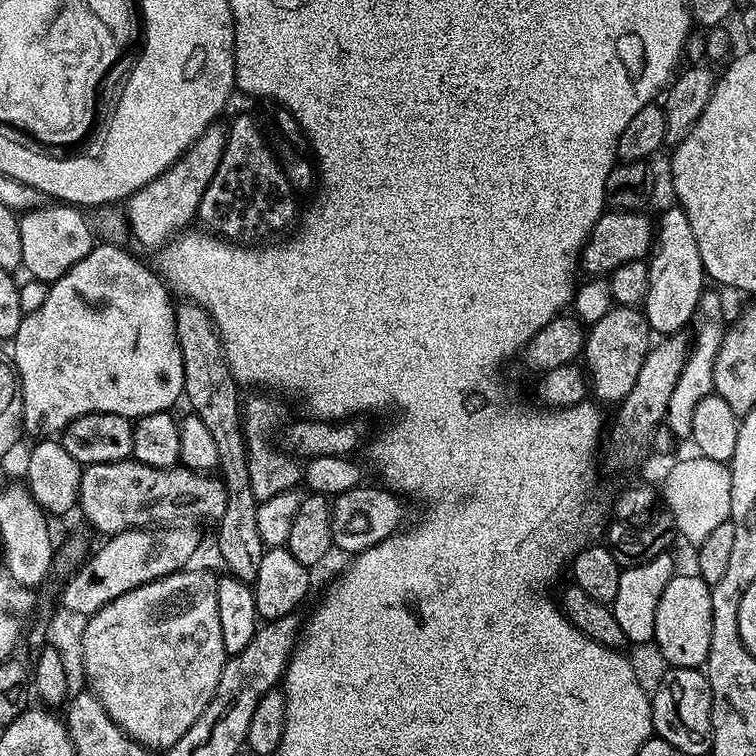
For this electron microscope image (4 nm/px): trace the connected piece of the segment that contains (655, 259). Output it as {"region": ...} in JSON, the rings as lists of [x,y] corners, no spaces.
{"region":[[[673,206],[673,208],[668,208],[664,213],[660,216],[660,224],[658,220],[658,227],[654,232],[654,247],[650,253],[650,259],[648,260],[648,269],[650,270],[650,290],[646,294],[646,298],[644,299],[642,305],[642,311],[644,313],[645,318],[648,320],[648,324],[653,333],[658,334],[671,334],[673,332],[679,332],[681,330],[687,329],[687,324],[693,323],[694,317],[697,315],[697,309],[700,302],[700,296],[706,291],[706,277],[704,274],[704,267],[702,266],[702,254],[698,254],[698,242],[694,242],[694,230],[690,230],[690,222],[686,214],[684,213],[684,209],[679,206]]]}

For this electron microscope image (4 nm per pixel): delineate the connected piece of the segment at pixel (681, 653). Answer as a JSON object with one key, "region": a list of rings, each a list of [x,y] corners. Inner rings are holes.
{"region":[[[677,574],[670,582],[666,582],[666,590],[662,590],[662,598],[658,598],[658,614],[654,614],[654,644],[660,647],[664,655],[665,665],[673,668],[700,668],[707,665],[710,654],[710,598],[712,589],[710,585],[698,574],[683,576]]]}

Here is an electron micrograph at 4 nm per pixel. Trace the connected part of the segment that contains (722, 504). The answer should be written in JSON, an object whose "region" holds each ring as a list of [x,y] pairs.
{"region":[[[699,454],[678,461],[668,472],[664,486],[660,488],[664,500],[672,514],[675,531],[684,536],[685,540],[699,547],[706,542],[706,537],[715,527],[731,519],[730,492],[732,490],[732,472],[729,465],[714,462]]]}

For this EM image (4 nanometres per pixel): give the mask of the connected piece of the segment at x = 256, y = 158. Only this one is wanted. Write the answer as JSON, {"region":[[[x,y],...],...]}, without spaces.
{"region":[[[240,116],[233,124],[227,125],[227,130],[228,141],[226,150],[222,150],[222,162],[218,162],[218,170],[214,178],[210,178],[210,186],[206,186],[206,194],[202,194],[199,223],[204,223],[201,225],[207,231],[225,240],[271,241],[287,233],[297,223],[297,193],[284,173],[279,155],[268,145],[268,140],[254,117]]]}

